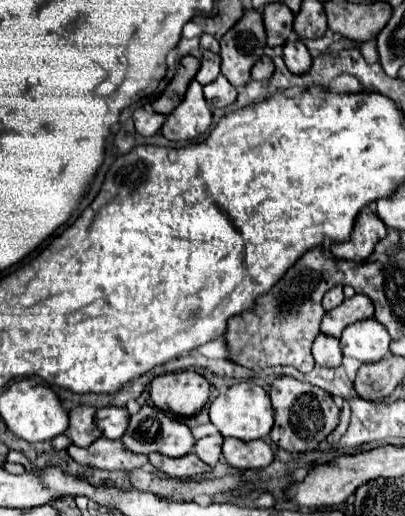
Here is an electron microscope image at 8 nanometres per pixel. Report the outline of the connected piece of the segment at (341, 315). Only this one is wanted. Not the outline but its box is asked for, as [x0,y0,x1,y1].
[320,294,374,338]

